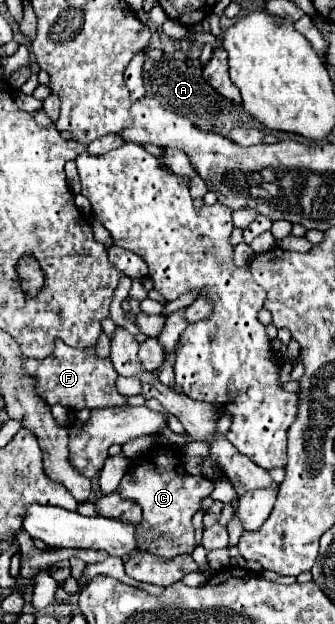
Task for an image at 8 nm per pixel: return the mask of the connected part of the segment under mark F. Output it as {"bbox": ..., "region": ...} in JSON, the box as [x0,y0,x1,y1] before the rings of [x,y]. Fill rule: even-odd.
{"bbox":[21,341,127,409],"region":[[[55,341],[55,349],[51,357],[45,359],[29,359],[23,357],[21,369],[27,377],[35,381],[37,395],[49,405],[63,405],[67,409],[103,409],[103,407],[119,407],[127,403],[127,397],[121,395],[115,387],[115,379],[119,377],[109,357],[97,357],[95,345],[89,349],[75,349],[65,345],[63,341]]]}

